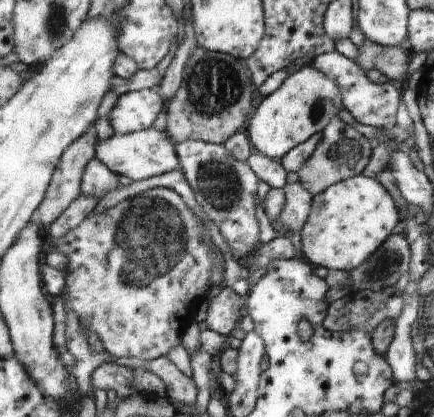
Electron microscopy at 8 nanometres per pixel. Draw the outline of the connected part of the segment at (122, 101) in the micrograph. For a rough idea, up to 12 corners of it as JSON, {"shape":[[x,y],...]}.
{"shape":[[157,90],[119,96],[109,112],[115,134],[153,127],[166,109]]}

